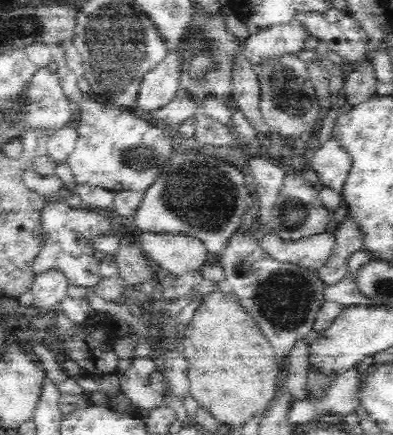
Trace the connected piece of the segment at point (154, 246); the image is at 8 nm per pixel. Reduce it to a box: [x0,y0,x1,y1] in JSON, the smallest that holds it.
[135,233,210,276]

